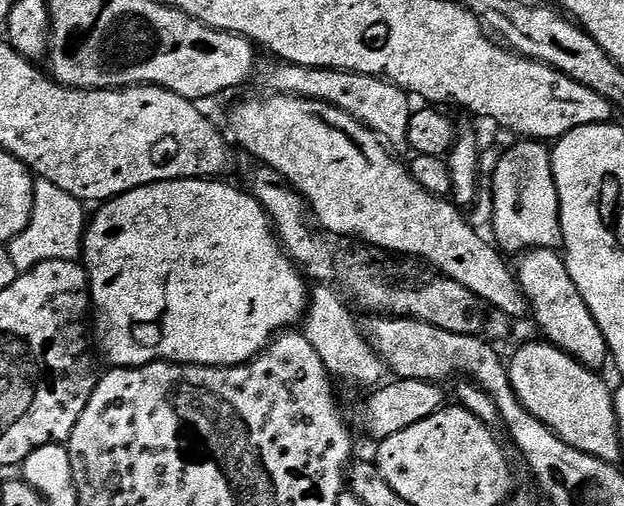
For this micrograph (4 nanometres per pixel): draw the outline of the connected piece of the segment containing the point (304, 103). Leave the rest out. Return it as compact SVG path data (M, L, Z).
M278 92L270 96L272 98L251 98L248 102L237 103L231 114L231 130L236 140L256 158L256 163L277 171L294 190L303 195L310 213L317 222L319 217L318 225L324 231L332 235L356 234L395 254L412 254L415 258L424 258L429 265L439 269L436 271L442 277L457 280L457 284L465 284L469 292L476 294L488 307L496 306L498 313L508 319L514 320L528 313L527 297L519 286L516 271L507 267L503 259L506 257L479 235L482 233L471 225L464 211L454 201L425 192L425 188L413 180L410 169L404 163L402 166L390 154L392 151L379 135L328 102L314 102L312 98L296 98L294 94Z

